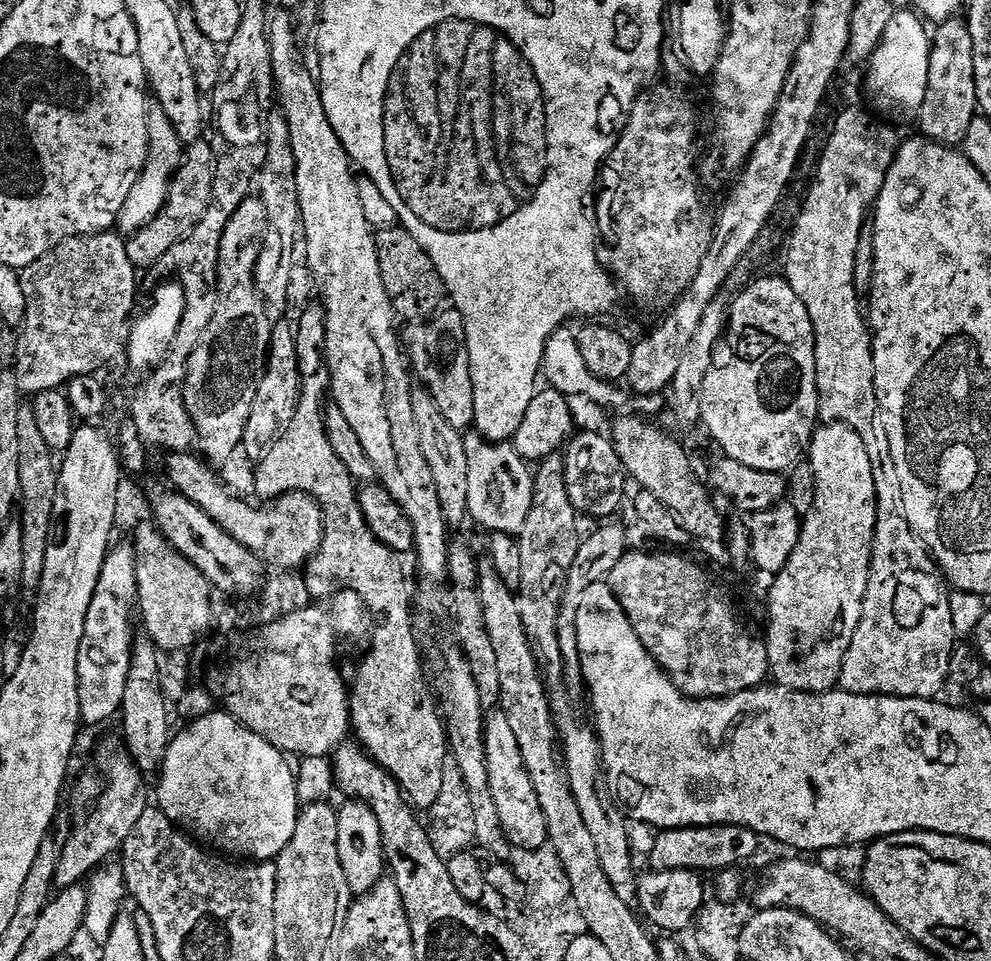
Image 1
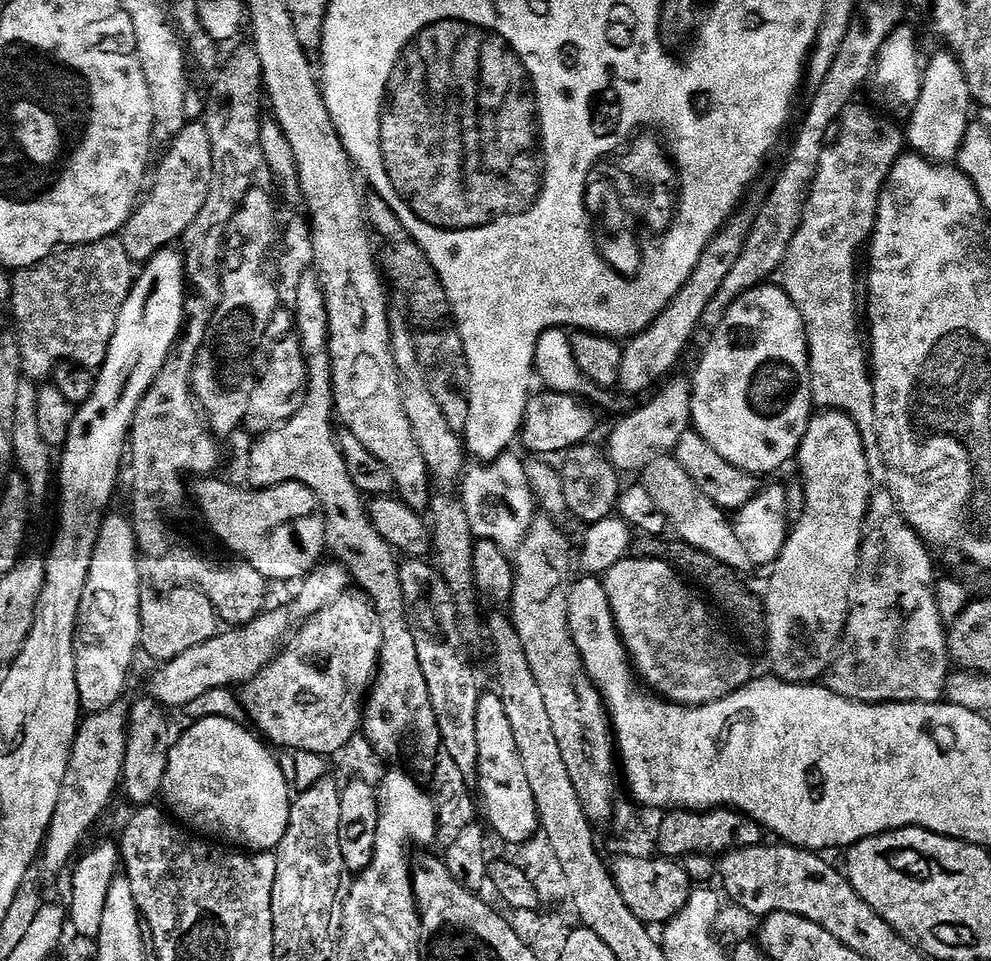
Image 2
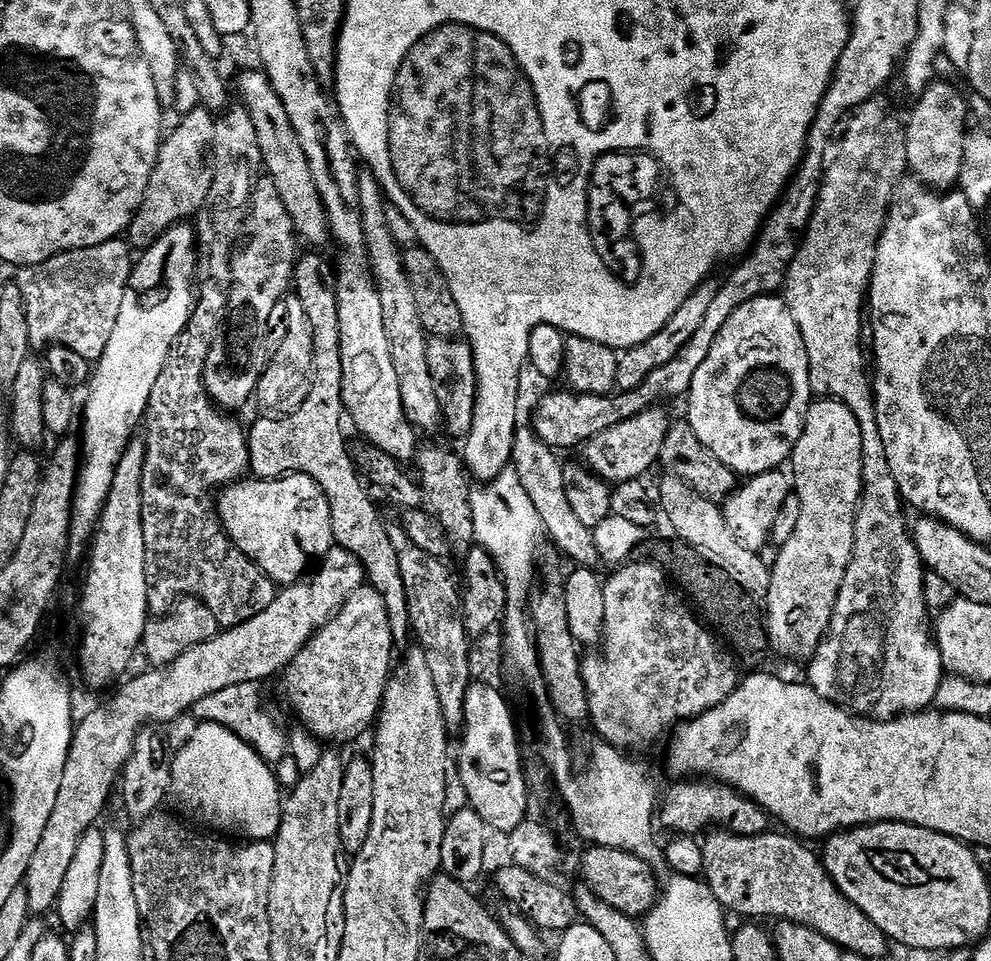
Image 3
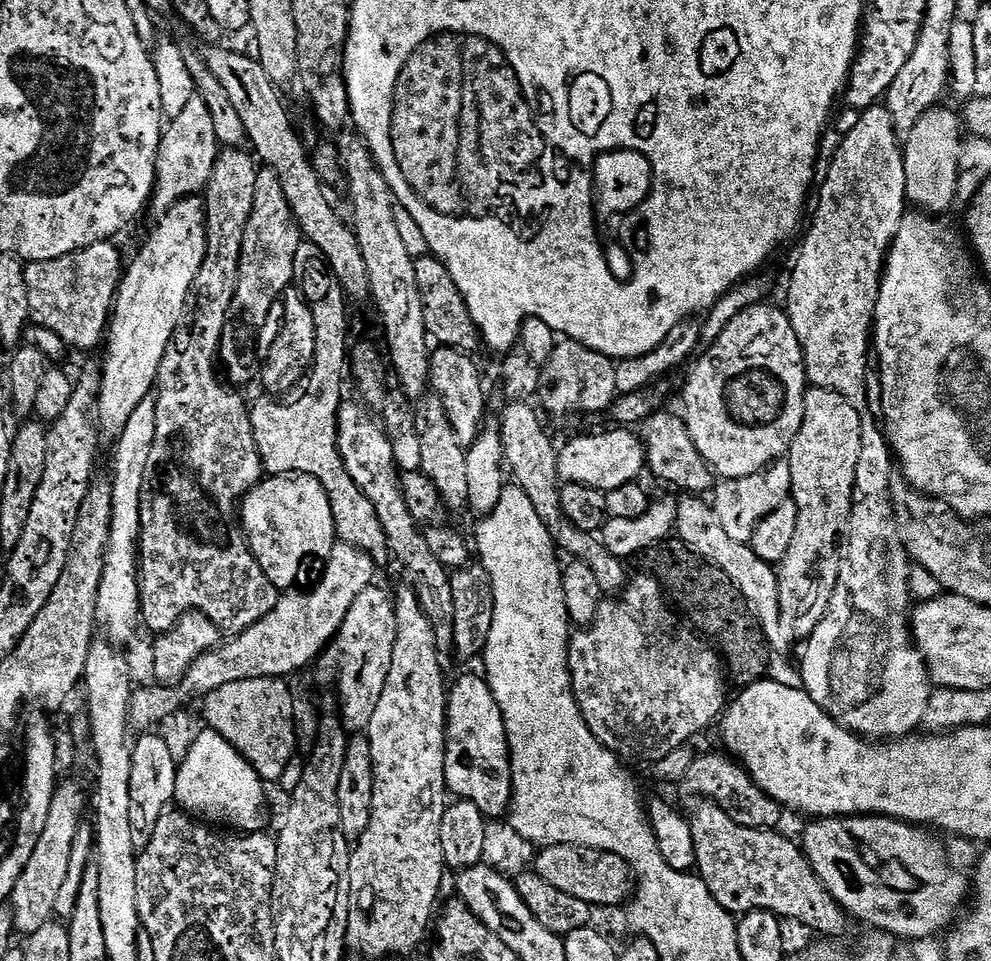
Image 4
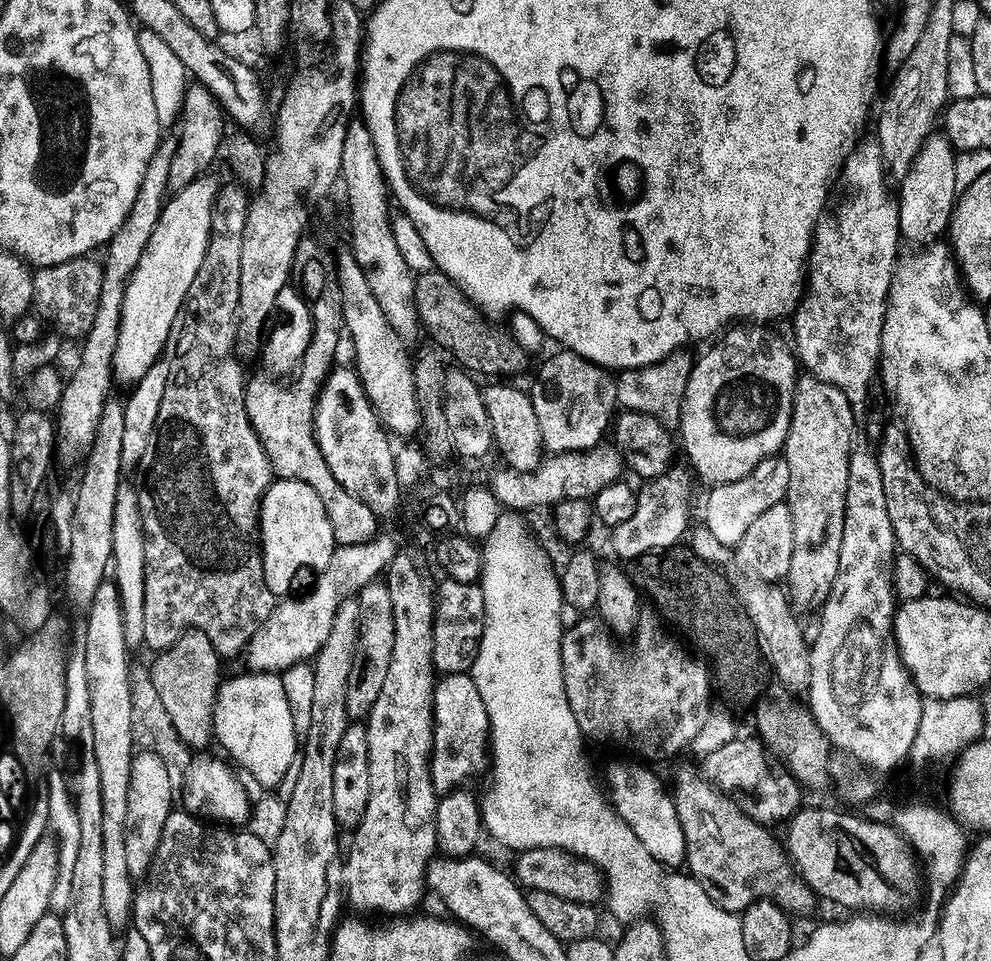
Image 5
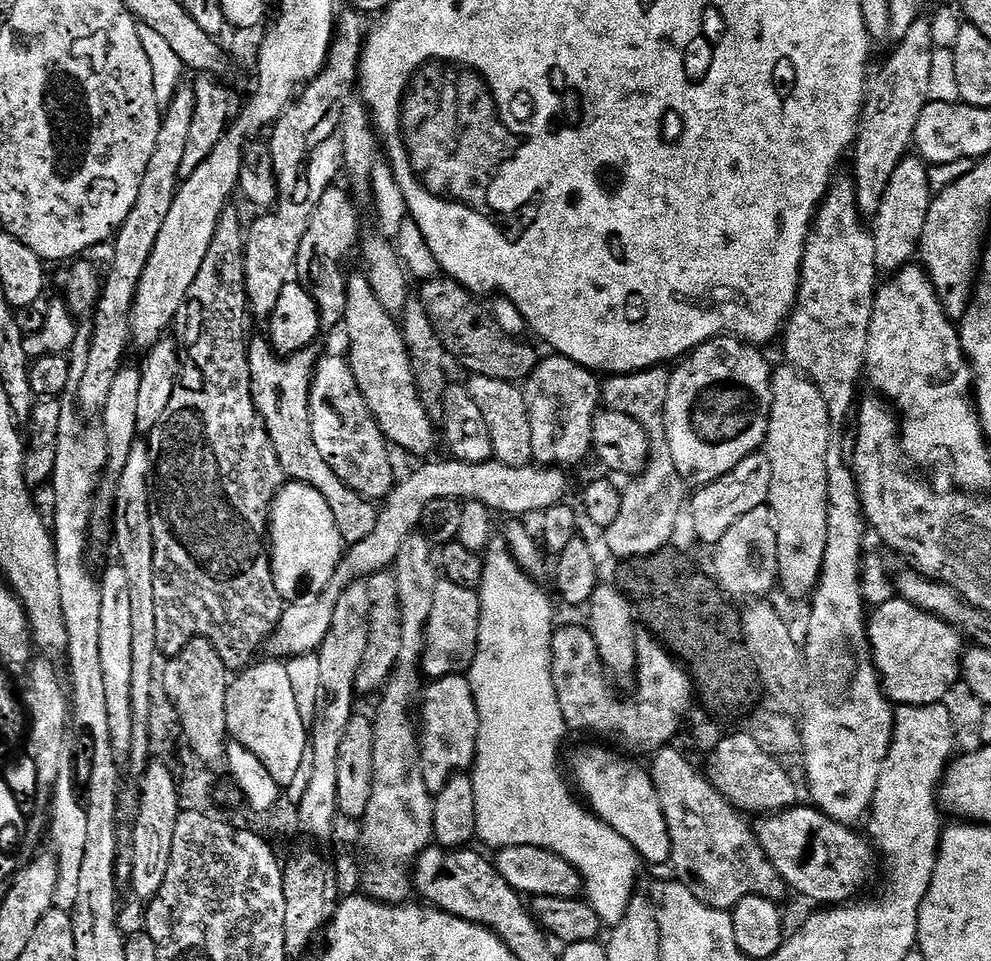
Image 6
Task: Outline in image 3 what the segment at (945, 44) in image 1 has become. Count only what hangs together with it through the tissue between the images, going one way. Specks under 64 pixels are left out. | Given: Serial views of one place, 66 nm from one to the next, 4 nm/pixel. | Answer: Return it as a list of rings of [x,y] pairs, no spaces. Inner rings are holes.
[[[933,82],[915,104],[912,117],[906,120],[908,168],[915,179],[933,190],[951,189],[962,170],[964,138],[970,123],[969,101],[954,85]]]

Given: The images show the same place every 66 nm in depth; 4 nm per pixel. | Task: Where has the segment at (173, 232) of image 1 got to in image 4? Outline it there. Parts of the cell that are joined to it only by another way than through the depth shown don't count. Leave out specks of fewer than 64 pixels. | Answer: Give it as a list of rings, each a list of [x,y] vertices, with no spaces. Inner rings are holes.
[[[198,94],[194,95],[178,118],[167,121],[160,137],[158,154],[156,155],[156,184],[152,188],[150,197],[150,212],[152,208],[153,217],[165,216],[171,208],[178,206],[183,200],[187,200],[189,196],[200,196],[203,193],[204,189],[208,187],[210,174],[214,170],[216,158],[221,148],[222,145],[214,134],[214,118],[210,118],[210,109],[206,106],[204,99]]]

